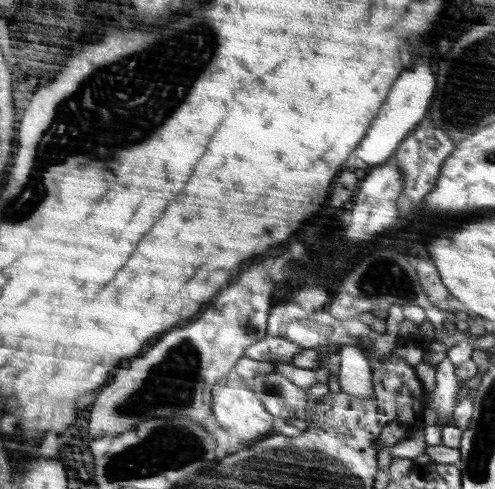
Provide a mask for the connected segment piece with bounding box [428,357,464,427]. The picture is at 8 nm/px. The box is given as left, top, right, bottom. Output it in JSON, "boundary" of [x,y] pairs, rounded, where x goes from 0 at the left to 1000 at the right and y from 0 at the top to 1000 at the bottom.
{"boundary":[[[899,730],[881,753],[881,793],[869,804],[865,830],[885,847],[893,873],[913,867],[913,843],[921,826],[921,806],[929,787],[921,779],[921,753],[905,730]]]}

